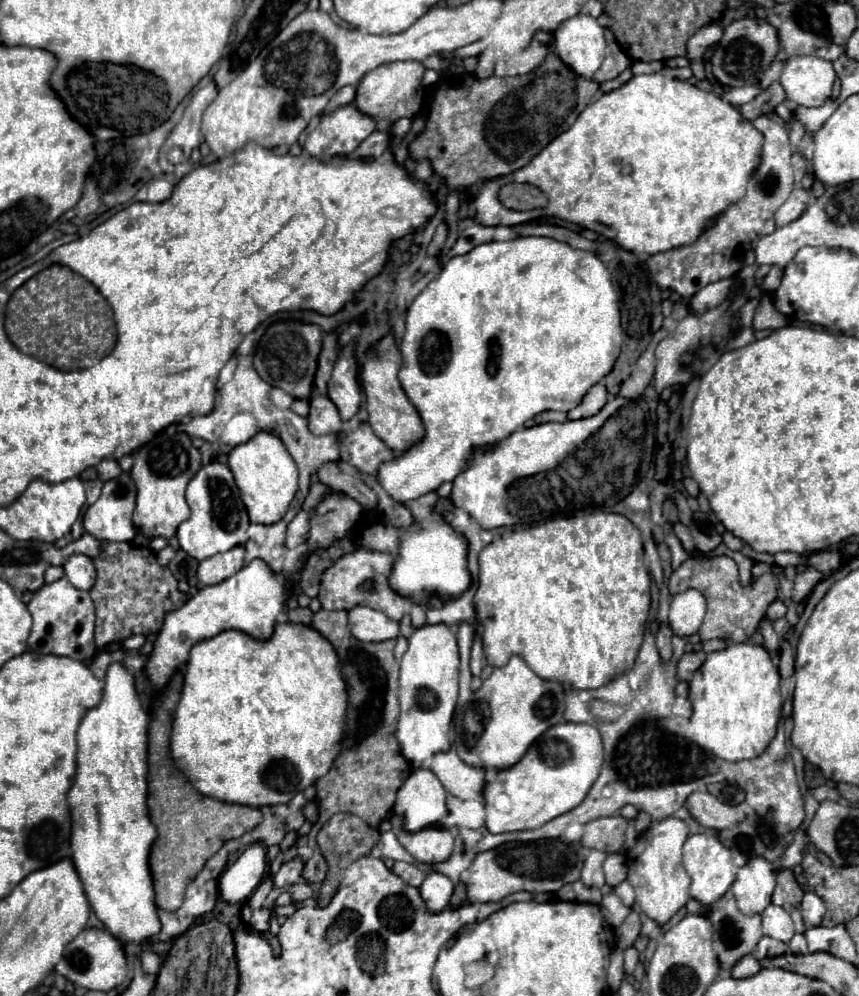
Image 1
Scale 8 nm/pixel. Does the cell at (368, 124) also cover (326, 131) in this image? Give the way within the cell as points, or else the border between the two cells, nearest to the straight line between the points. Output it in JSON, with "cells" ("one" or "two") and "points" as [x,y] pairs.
{"cells":"one","points":[[325,130]]}

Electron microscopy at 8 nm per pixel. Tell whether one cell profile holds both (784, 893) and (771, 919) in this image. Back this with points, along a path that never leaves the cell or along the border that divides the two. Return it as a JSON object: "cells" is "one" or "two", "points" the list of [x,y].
{"cells":"two","points":[[771,904],[782,907],[790,915],[795,927],[795,934]]}

